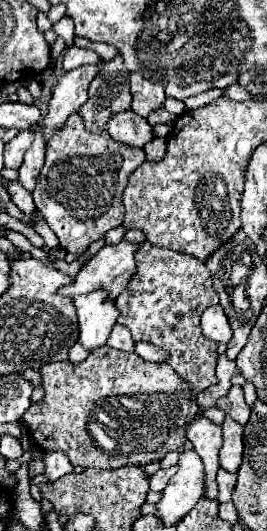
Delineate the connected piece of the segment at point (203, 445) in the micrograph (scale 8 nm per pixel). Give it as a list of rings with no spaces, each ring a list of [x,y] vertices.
[[[201,416],[189,424],[187,440],[193,444],[195,452],[205,464],[205,496],[217,498],[215,474],[219,470],[219,448],[223,444],[221,428]]]

